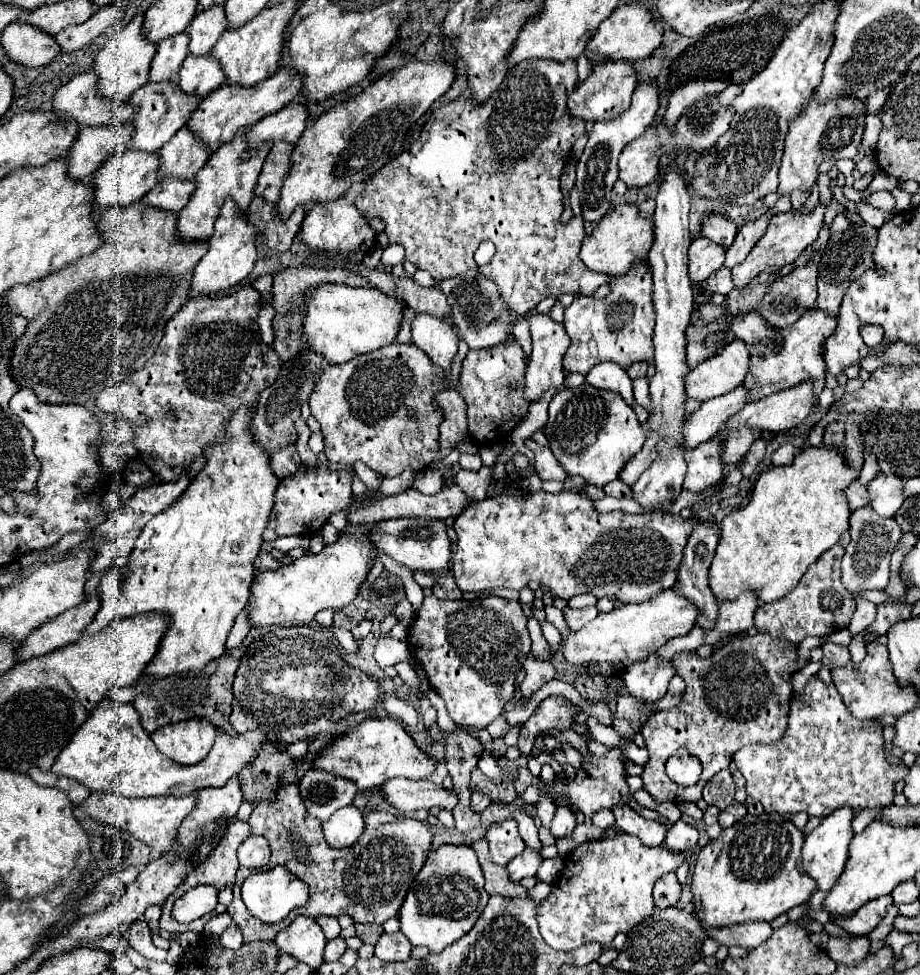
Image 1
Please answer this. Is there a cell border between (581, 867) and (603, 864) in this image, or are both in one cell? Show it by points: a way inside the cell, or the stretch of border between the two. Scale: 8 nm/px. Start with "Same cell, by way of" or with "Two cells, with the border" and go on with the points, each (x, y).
Same cell, by way of (592, 869)

